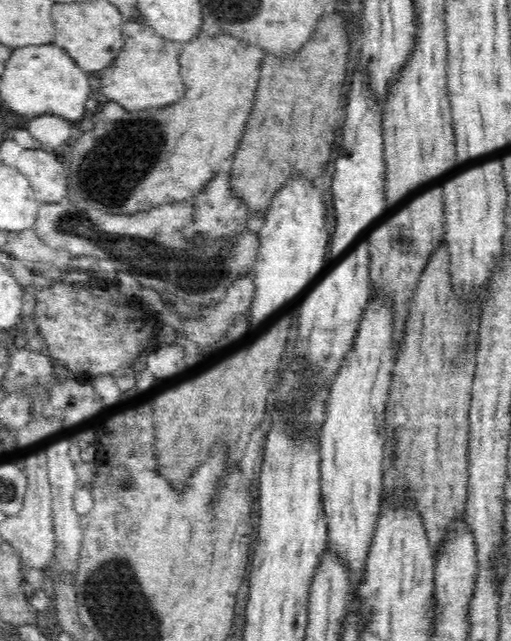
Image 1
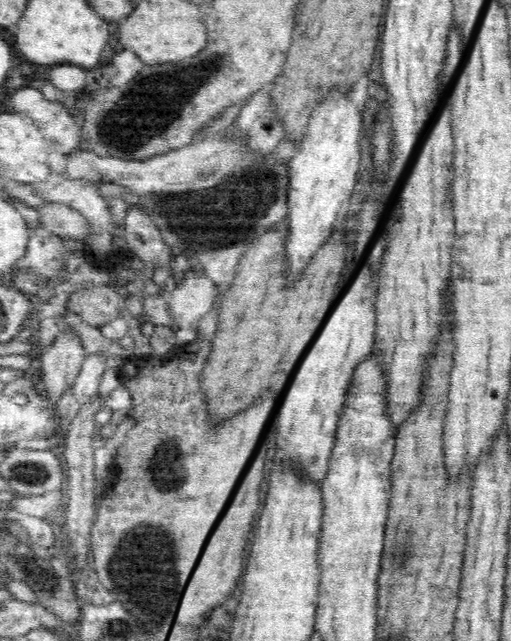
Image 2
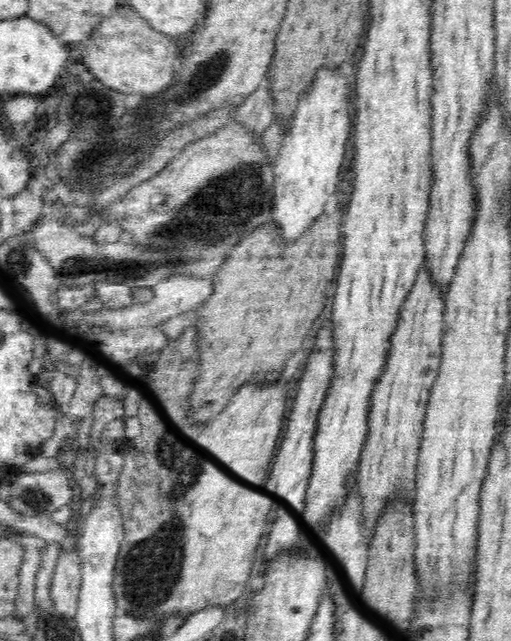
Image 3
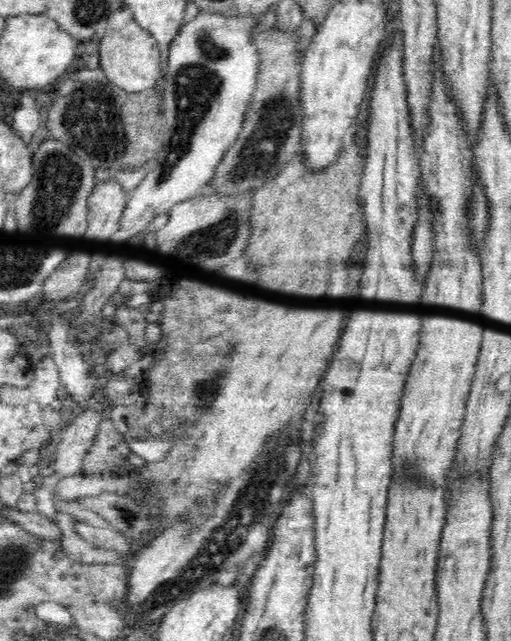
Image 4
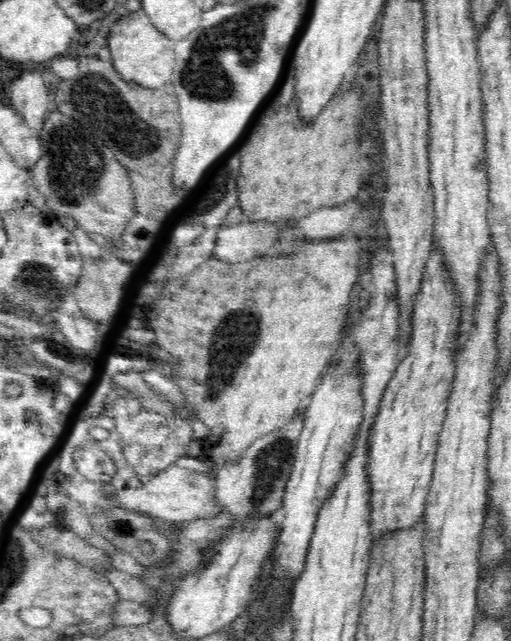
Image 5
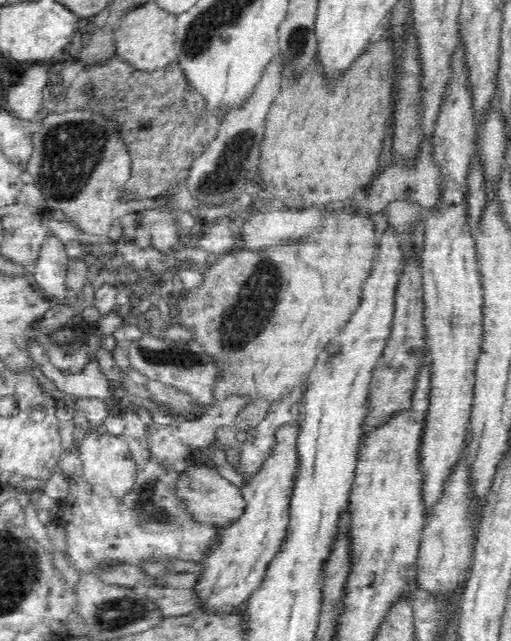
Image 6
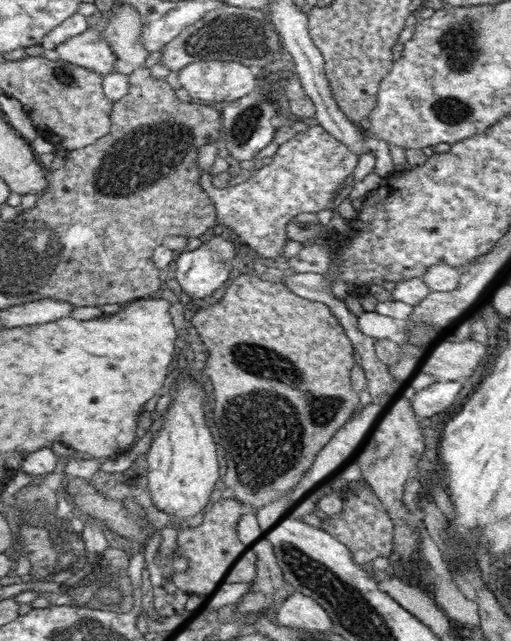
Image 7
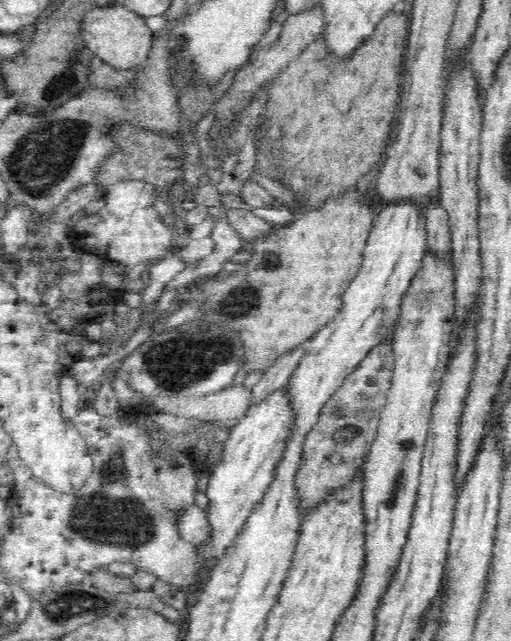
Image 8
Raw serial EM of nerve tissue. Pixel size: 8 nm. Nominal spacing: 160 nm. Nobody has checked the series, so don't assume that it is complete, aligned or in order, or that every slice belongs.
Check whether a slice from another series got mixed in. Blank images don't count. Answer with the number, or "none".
7

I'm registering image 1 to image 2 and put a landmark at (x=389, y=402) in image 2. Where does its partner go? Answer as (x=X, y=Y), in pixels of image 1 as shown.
(x=377, y=419)

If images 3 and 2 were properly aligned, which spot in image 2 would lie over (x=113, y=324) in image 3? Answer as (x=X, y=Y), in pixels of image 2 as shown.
(x=153, y=281)

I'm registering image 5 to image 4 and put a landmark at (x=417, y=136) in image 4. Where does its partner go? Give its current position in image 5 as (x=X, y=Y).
(x=402, y=117)

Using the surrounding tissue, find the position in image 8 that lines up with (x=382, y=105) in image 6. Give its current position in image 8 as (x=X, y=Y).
(x=374, y=123)

